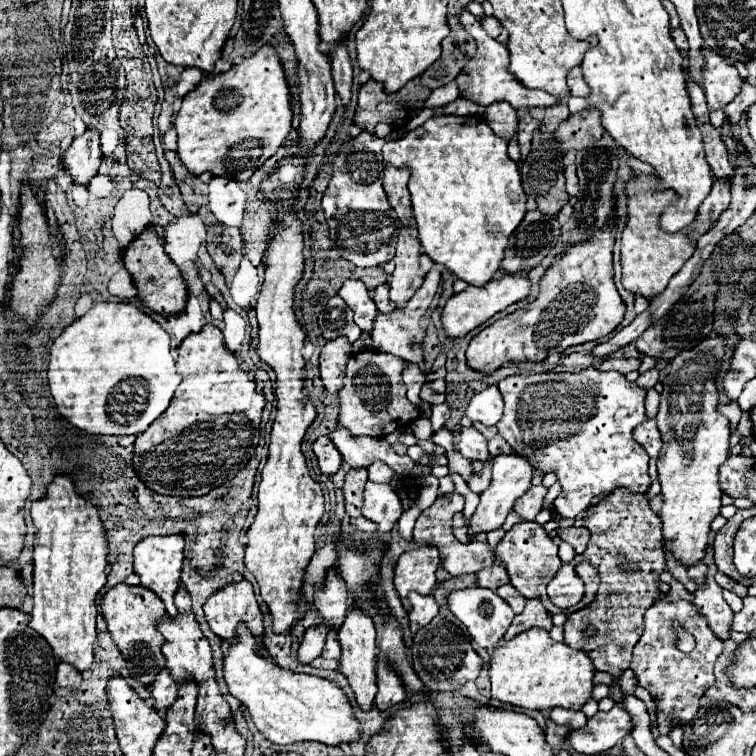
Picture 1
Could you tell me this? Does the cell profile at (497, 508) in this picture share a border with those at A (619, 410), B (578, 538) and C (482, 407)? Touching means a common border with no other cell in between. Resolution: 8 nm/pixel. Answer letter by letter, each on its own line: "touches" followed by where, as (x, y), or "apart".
A: touches (527, 457)
B: apart
C: apart

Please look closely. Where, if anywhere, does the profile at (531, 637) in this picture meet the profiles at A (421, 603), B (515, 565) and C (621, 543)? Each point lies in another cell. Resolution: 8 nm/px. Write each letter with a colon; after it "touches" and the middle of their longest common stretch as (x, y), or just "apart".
A: apart
B: apart
C: touches (582, 650)

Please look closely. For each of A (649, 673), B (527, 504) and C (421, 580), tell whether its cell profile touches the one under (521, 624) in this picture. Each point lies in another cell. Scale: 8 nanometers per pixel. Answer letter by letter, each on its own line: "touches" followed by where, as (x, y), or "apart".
A: apart
B: apart
C: apart

